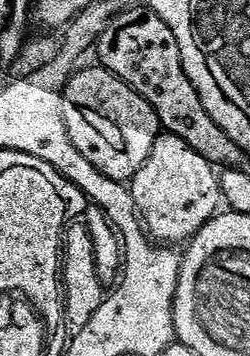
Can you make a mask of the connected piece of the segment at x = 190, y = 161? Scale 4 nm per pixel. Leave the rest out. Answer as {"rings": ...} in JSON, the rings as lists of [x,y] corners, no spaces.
{"rings":[[[161,133],[153,145],[151,158],[129,182],[129,197],[156,242],[175,243],[195,236],[206,221],[220,212],[223,193],[219,189],[219,173],[193,147],[179,136]]]}

